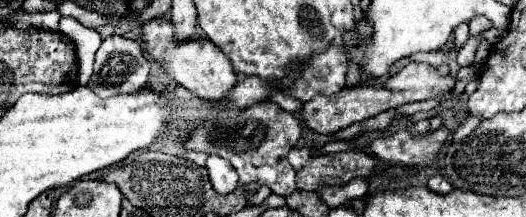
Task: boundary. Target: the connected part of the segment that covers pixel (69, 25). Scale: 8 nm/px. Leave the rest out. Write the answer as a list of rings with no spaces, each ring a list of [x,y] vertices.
[[[63,17],[59,21],[59,31],[63,35],[67,35],[77,49],[77,57],[79,57],[79,71],[77,71],[77,83],[79,85],[87,85],[91,71],[93,71],[93,57],[95,51],[101,45],[101,35],[95,29],[87,29],[83,27],[79,21],[75,21],[73,17]]]

